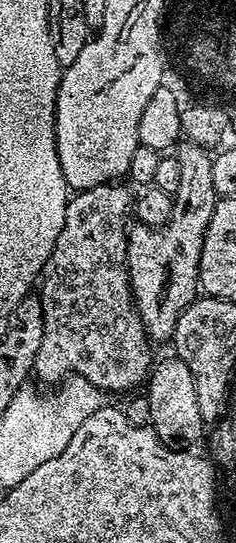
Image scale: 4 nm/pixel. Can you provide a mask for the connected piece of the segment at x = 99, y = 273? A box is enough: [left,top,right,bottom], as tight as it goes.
[33,184,155,392]

